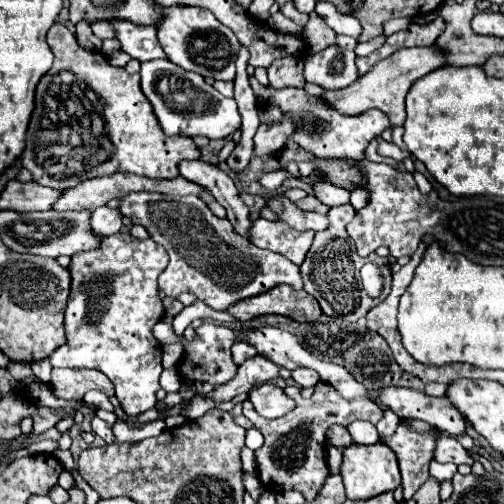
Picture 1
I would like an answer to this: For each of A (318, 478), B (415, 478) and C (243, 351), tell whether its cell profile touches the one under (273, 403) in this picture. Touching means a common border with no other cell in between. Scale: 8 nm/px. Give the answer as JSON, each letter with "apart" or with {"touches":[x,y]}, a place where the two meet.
{"A":{"touches":[278,416]},"B":"apart","C":"apart"}

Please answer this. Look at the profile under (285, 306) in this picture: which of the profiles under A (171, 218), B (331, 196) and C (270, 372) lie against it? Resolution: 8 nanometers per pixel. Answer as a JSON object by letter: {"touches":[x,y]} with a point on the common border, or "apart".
{"A":{"touches":[265,291]},"B":"apart","C":"apart"}

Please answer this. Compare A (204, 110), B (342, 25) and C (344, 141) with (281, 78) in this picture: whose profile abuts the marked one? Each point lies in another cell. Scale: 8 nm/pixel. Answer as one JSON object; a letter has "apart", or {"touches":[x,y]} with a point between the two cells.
{"A":"apart","B":"apart","C":{"touches":[284,87]}}

